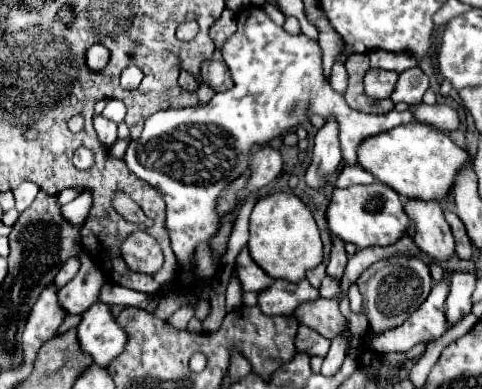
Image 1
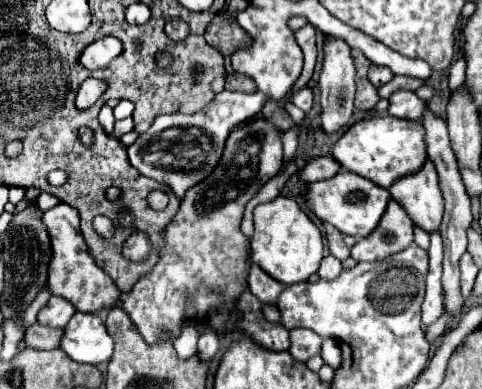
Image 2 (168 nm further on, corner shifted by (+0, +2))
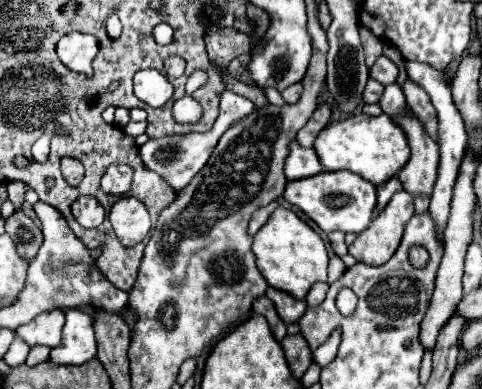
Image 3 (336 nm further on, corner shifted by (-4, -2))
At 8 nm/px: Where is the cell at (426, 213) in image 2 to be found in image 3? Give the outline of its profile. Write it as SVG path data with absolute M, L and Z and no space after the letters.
M410 112L402 116L392 116L394 124L402 126L408 144L410 144L410 160L400 168L398 178L404 184L404 190L412 196L416 194L432 194L432 186L436 182L438 170L438 144L428 136L422 128L422 122Z

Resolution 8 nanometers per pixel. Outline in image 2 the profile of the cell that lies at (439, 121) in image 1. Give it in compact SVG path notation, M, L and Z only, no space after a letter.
M400 90L390 96L390 116L396 118L408 118L408 120L422 120L424 110L428 108L426 100L420 100L414 92L410 90Z

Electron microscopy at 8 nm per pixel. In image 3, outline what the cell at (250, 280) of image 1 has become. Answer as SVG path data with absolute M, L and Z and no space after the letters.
M268 288L266 296L276 304L278 316L280 316L286 324L298 322L298 320L304 316L306 308L308 308L308 306L306 306L306 300L296 300L296 298L292 298L290 294L280 292L280 290L276 290L276 288Z

